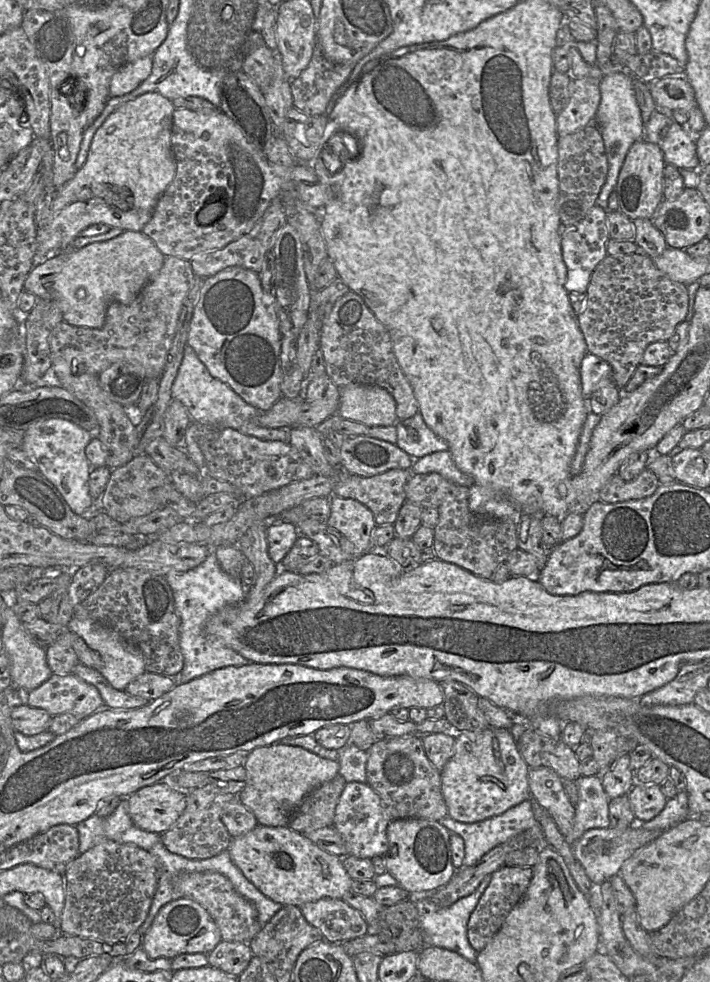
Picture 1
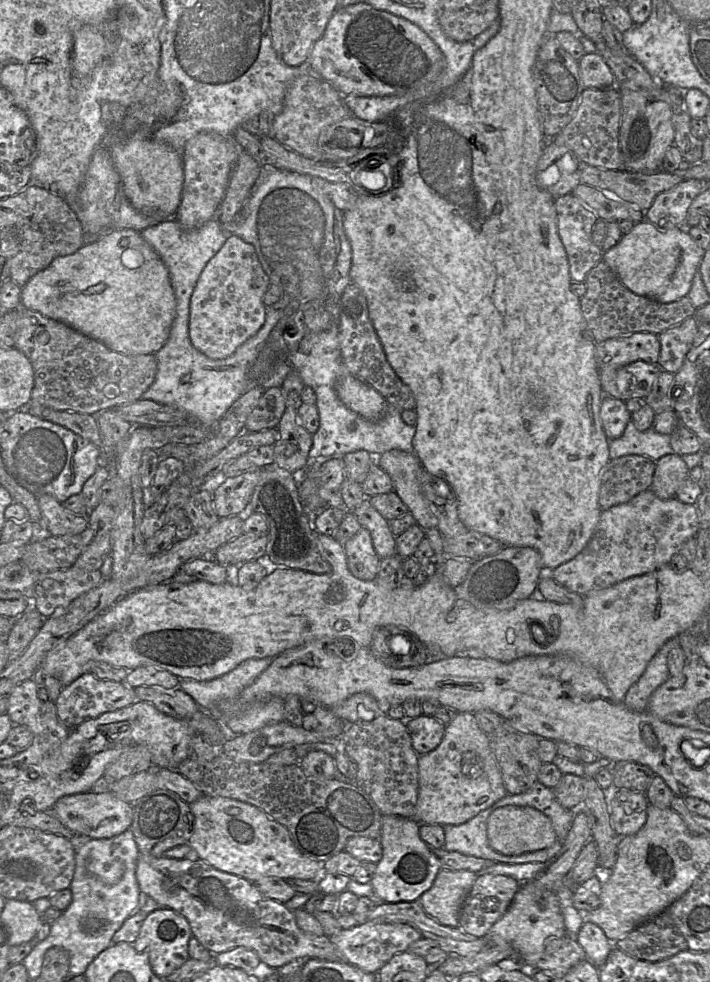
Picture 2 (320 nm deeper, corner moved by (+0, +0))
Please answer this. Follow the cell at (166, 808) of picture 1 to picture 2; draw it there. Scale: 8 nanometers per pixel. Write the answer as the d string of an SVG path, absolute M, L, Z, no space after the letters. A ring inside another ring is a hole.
M86 792L60 798L50 811L65 827L81 838L108 839L131 827L133 805L110 793Z

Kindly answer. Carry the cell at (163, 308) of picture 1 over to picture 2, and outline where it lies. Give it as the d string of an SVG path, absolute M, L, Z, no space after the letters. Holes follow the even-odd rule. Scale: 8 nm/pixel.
M21 305L16 309L15 347L26 355L34 370L30 403L96 415L141 399L154 382L157 372L155 354L127 356L37 311Z

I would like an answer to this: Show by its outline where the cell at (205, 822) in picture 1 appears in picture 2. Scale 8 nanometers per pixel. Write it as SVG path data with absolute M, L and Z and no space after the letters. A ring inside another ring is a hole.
M158 789L133 804L133 821L130 829L140 854L164 857L165 851L188 843L193 830L193 815L189 804L176 793Z

